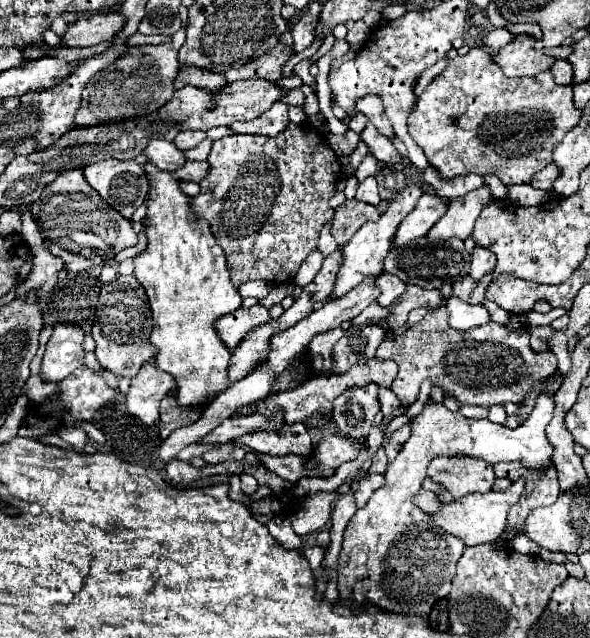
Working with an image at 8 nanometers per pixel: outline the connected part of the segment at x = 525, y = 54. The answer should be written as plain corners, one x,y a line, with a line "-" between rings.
513,35
513,41
501,47
493,61
503,69
509,77
525,77
537,75
541,71
551,69
557,61
551,55
545,55
535,49
535,39
531,35

